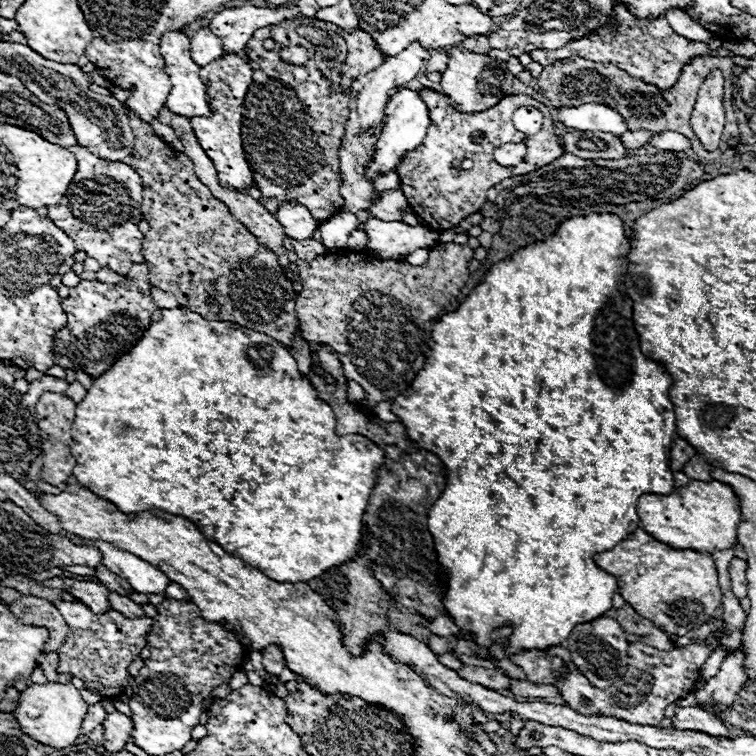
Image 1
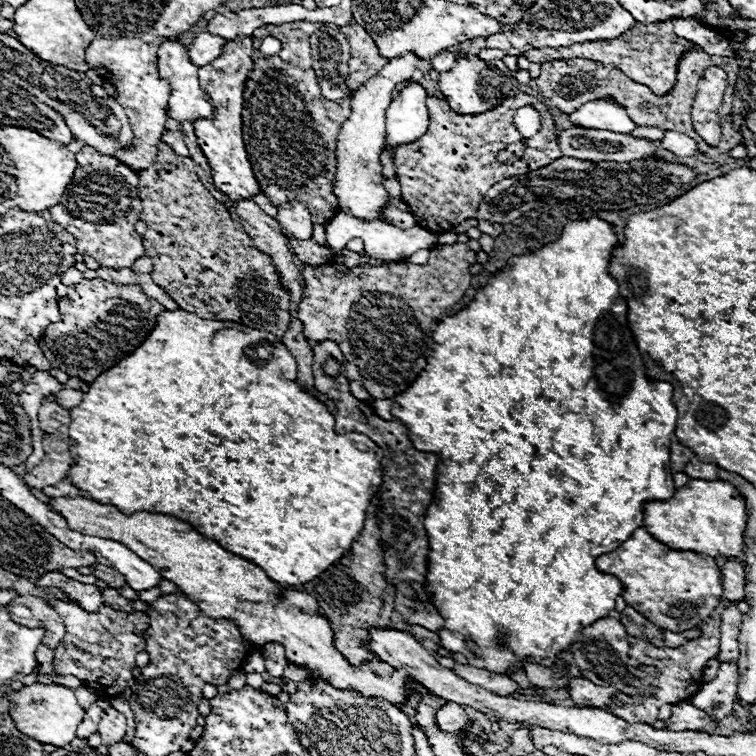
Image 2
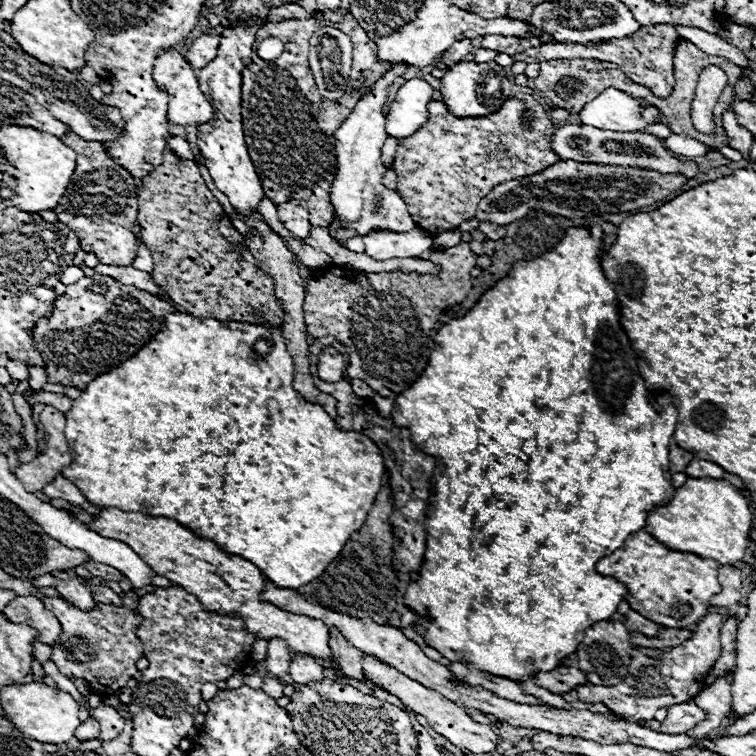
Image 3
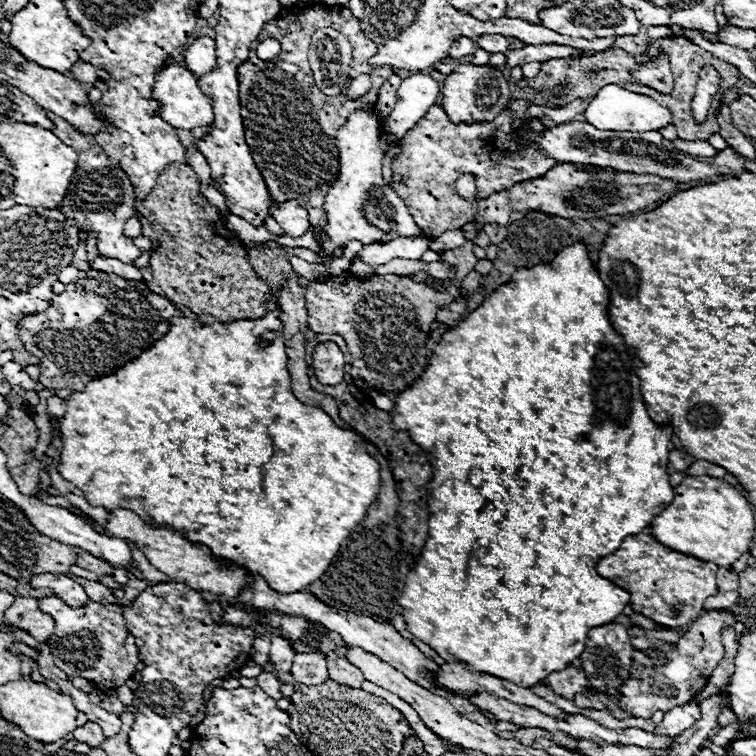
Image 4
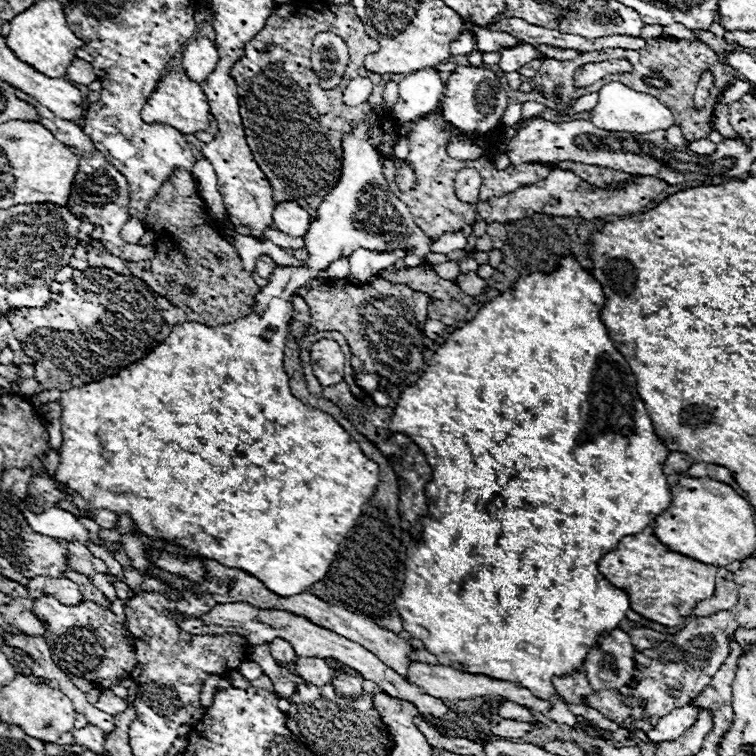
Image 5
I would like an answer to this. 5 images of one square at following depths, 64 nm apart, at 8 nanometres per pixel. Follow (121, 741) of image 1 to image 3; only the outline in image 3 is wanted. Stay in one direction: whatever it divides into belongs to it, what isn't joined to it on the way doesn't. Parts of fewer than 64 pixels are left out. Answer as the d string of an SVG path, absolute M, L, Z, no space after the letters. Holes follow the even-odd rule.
M88 704L88 714L90 714L90 718L96 718L96 722L100 722L100 738L102 740L116 738L124 728L124 718L114 708L108 708L108 706L92 708Z

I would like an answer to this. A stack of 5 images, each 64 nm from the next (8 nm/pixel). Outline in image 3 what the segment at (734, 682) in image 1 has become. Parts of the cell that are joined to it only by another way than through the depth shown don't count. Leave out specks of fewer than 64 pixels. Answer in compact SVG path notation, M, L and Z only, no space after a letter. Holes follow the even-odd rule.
M722 676L714 684L706 686L694 698L694 702L696 702L696 706L700 706L704 710L706 718L704 718L704 722L696 724L686 734L692 734L692 738L708 738L714 730L720 728L720 722L732 710L732 692L730 692L728 676Z

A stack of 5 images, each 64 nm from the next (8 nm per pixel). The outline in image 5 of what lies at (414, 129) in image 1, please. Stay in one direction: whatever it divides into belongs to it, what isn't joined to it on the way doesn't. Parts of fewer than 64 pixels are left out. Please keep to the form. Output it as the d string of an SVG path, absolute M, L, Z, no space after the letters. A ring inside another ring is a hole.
M434 68L408 74L398 84L398 102L392 106L392 118L396 120L396 124L402 124L426 116L440 106L444 88L446 86L440 80L438 70Z

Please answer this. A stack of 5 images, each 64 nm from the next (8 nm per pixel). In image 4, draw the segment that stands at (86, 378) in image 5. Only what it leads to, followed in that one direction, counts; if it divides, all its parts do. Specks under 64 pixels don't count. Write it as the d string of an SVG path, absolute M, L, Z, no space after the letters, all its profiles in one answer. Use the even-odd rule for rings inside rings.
M88 270L80 272L78 280L64 286L64 292L56 294L50 308L44 312L36 312L20 318L20 338L26 344L26 350L32 356L40 358L40 378L38 382L44 388L68 388L68 390L84 390L84 386L96 378L114 374L126 362L138 358L144 350L148 350L158 338L162 338L170 324L168 320L174 316L182 316L182 312L170 304L170 300L160 302L160 296L146 288L146 284L136 280L124 280L116 274ZM168 302L168 304L166 304ZM112 322L112 324L110 324ZM52 330L66 330L54 336ZM68 330L76 330L76 334L68 334Z

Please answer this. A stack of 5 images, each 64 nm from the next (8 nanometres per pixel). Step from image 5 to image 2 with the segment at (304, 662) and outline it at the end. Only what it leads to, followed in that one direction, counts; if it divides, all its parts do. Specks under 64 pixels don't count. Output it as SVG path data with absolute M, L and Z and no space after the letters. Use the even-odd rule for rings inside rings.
M288 666L284 670L284 676L294 680L294 682L304 682L304 680L310 680L310 678L316 678L316 674L312 674L312 670L304 670L302 666Z

